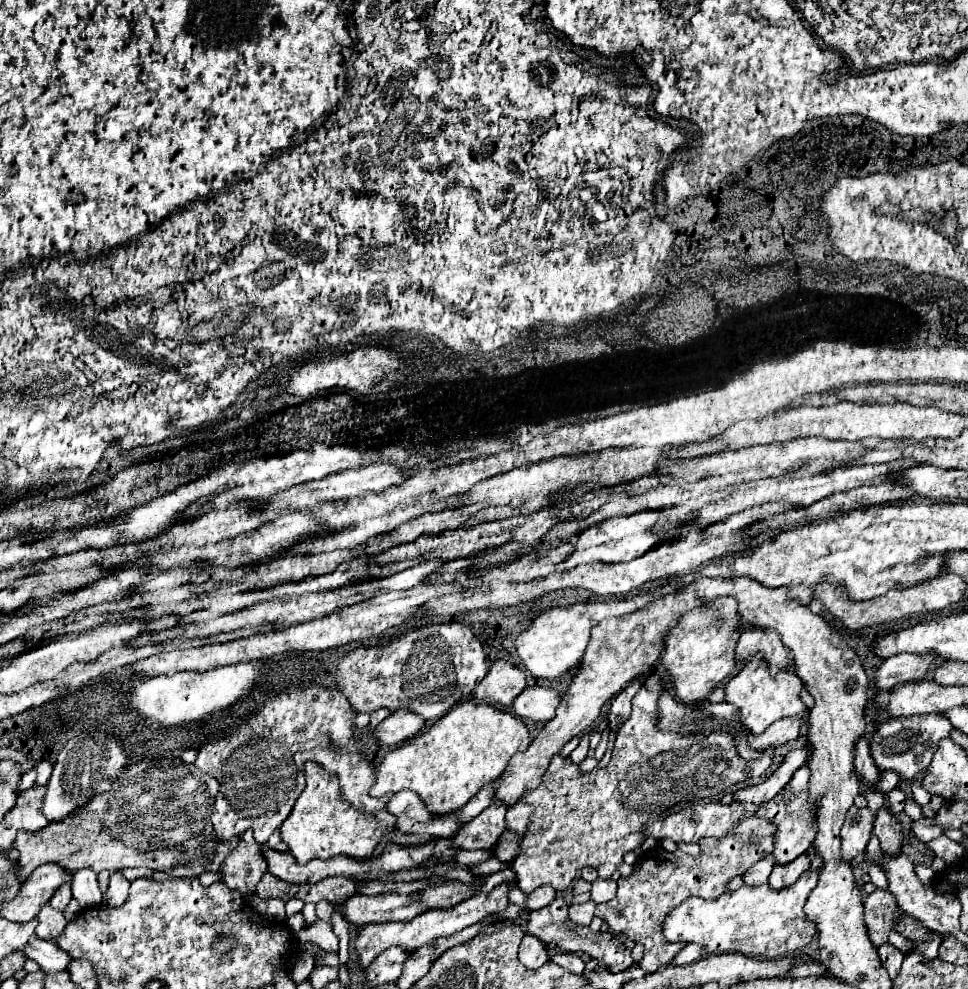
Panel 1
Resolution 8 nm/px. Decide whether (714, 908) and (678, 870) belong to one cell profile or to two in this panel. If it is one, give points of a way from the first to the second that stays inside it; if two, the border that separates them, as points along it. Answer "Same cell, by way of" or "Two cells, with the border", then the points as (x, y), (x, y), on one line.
Two cells, with the border (687, 944), (686, 942), (671, 942), (664, 937), (662, 925), (666, 917), (688, 897), (696, 896), (702, 899), (715, 899), (727, 891)

